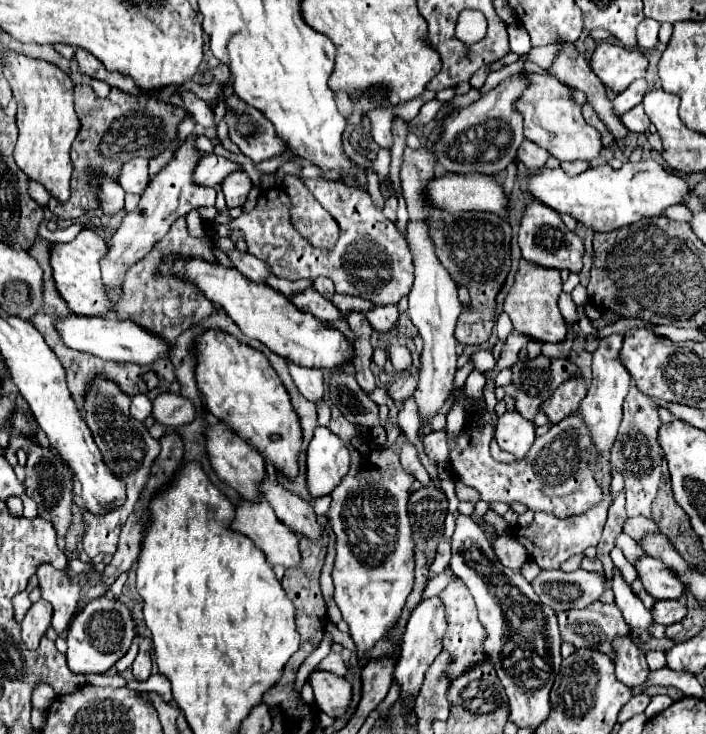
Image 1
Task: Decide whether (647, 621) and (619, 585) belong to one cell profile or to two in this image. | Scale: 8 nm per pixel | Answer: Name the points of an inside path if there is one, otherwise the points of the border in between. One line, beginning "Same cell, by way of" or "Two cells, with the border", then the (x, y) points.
Same cell, by way of (631, 604)

